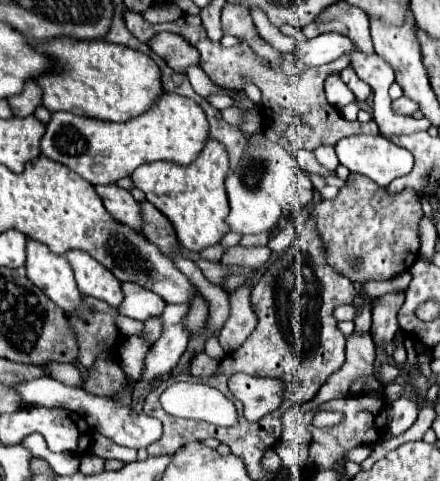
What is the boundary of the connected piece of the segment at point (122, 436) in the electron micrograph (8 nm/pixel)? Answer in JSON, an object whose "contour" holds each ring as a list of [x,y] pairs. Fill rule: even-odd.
{"contour":[[[38,378],[38,380],[30,380],[24,384],[16,386],[18,394],[22,394],[22,400],[26,406],[46,406],[46,408],[66,408],[70,412],[80,414],[98,434],[106,436],[108,440],[112,440],[118,446],[126,446],[126,448],[146,448],[152,442],[156,442],[162,436],[162,422],[158,422],[158,418],[146,416],[144,412],[134,412],[128,406],[120,406],[118,402],[110,400],[110,398],[100,398],[94,394],[88,394],[82,388],[72,388],[66,386],[54,378]]]}

